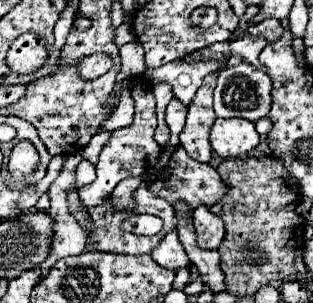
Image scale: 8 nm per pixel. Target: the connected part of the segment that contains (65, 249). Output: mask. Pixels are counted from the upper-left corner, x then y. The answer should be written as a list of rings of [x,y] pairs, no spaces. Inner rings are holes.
[[[79,152],[65,156],[65,164],[59,170],[59,176],[49,186],[49,198],[51,198],[49,214],[55,218],[55,236],[53,236],[49,258],[41,264],[41,276],[45,276],[59,258],[81,254],[87,248],[87,232],[69,214],[67,200],[65,200],[65,192],[75,188],[75,168],[79,162],[81,162]]]

